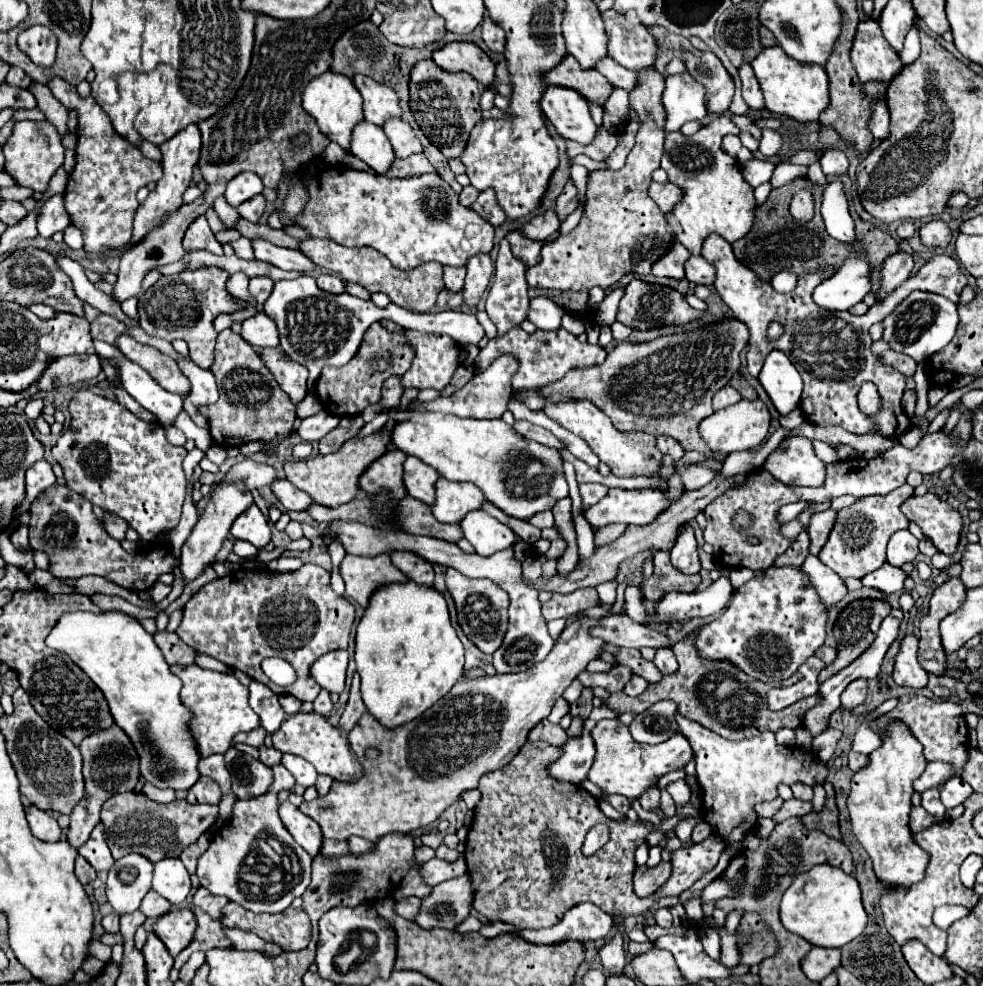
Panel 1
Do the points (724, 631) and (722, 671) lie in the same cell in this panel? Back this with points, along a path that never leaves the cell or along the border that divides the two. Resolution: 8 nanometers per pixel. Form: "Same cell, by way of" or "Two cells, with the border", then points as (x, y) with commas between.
Two cells, with the border (693, 636), (695, 648), (702, 659), (733, 663), (733, 666), (739, 668), (741, 672), (748, 674), (751, 678), (771, 684)

